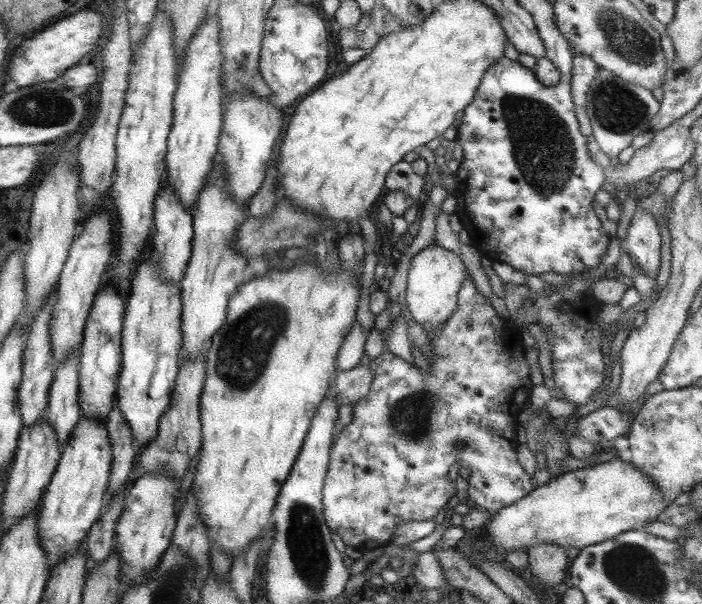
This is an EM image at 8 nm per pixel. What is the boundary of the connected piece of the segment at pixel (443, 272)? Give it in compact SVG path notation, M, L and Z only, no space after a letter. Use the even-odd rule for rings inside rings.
M427 246L410 259L404 301L416 324L427 332L439 329L455 310L457 293L463 279L471 279L461 259L439 246Z

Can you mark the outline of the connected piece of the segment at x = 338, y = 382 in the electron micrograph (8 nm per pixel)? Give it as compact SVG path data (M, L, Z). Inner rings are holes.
M358 365L349 371L336 373L333 376L333 385L337 392L338 408L345 404L353 404L366 396L371 380L373 380L373 374L368 366Z

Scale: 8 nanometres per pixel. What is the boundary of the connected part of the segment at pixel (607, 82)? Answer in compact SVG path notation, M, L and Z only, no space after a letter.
M599 69L591 79L589 91L585 98L585 114L591 122L591 135L606 157L615 163L619 152L631 144L634 136L650 130L649 122L659 111L659 101L651 95L650 90L623 81L605 69Z

